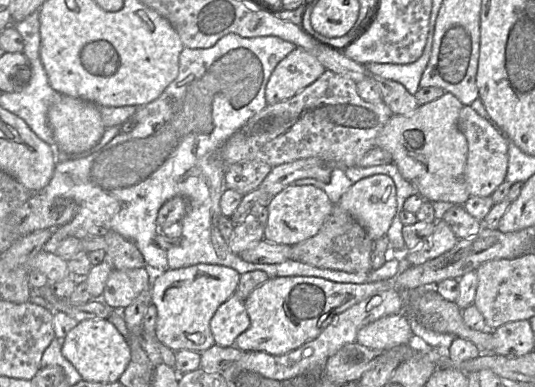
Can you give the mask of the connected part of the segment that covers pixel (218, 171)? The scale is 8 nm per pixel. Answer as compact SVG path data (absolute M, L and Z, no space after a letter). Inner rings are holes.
M229 33L210 48L184 47L179 56L178 76L156 100L143 107L99 106L102 122L106 127L103 140L88 151L63 156L63 159L59 158L50 182L40 192L48 197L72 198L79 205L79 211L71 222L53 229L43 250L55 253L63 239L80 235L87 226L96 224L107 228L108 231L117 232L133 242L143 255L145 268L152 271L152 279L156 273L168 269L212 264L232 268L240 275L252 271L263 271L269 278L305 276L322 278L335 283L367 283L367 273L320 269L290 259L279 264L248 263L228 248L218 229L218 220L222 215L220 199L226 189L224 175L228 168L221 158L221 148L250 118L266 107L267 82L277 64L295 48L295 44L276 36L244 38L235 33ZM131 116L137 122L134 129L116 135L117 129ZM175 196L187 199L189 209L180 222L182 234L178 243L165 251L155 242L155 237L159 233L157 214L161 206Z

